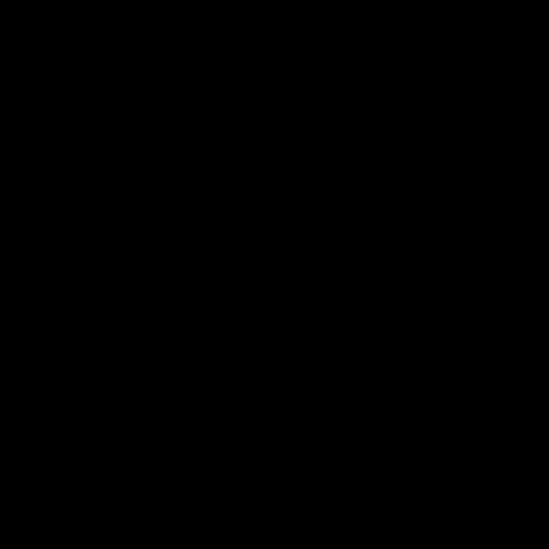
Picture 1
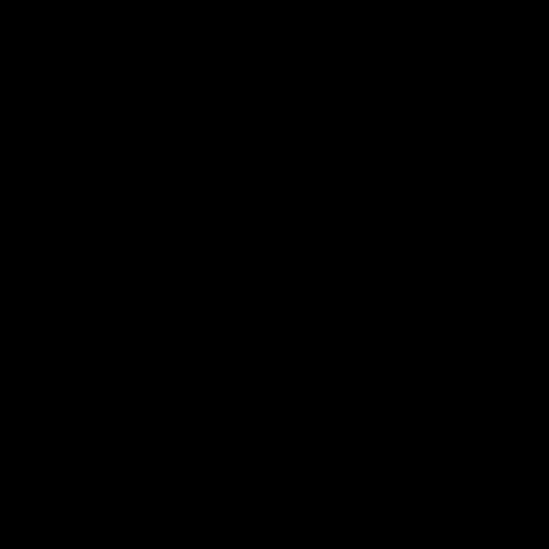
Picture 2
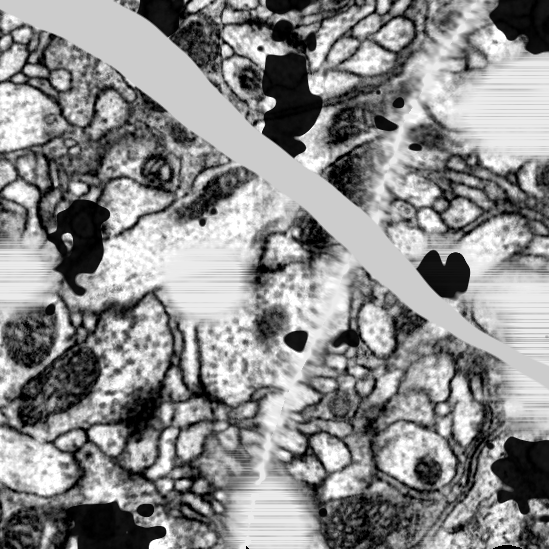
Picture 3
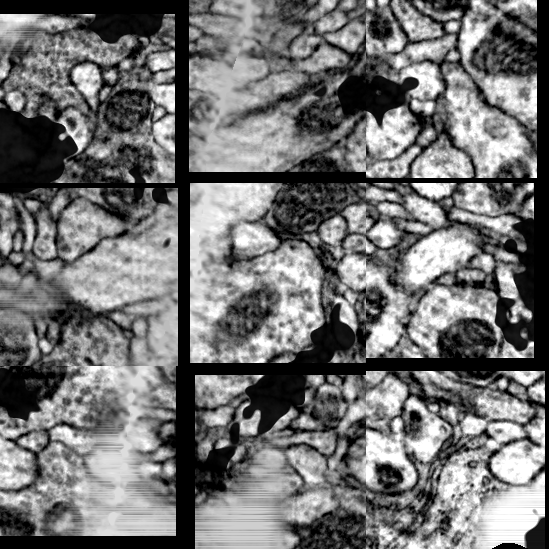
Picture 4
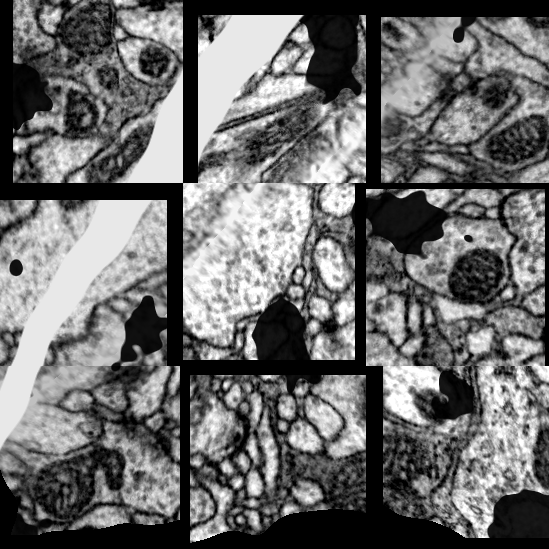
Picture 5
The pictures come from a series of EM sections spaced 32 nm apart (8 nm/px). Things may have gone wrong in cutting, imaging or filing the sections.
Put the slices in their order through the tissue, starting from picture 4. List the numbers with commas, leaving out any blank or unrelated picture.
4, 3, 5

